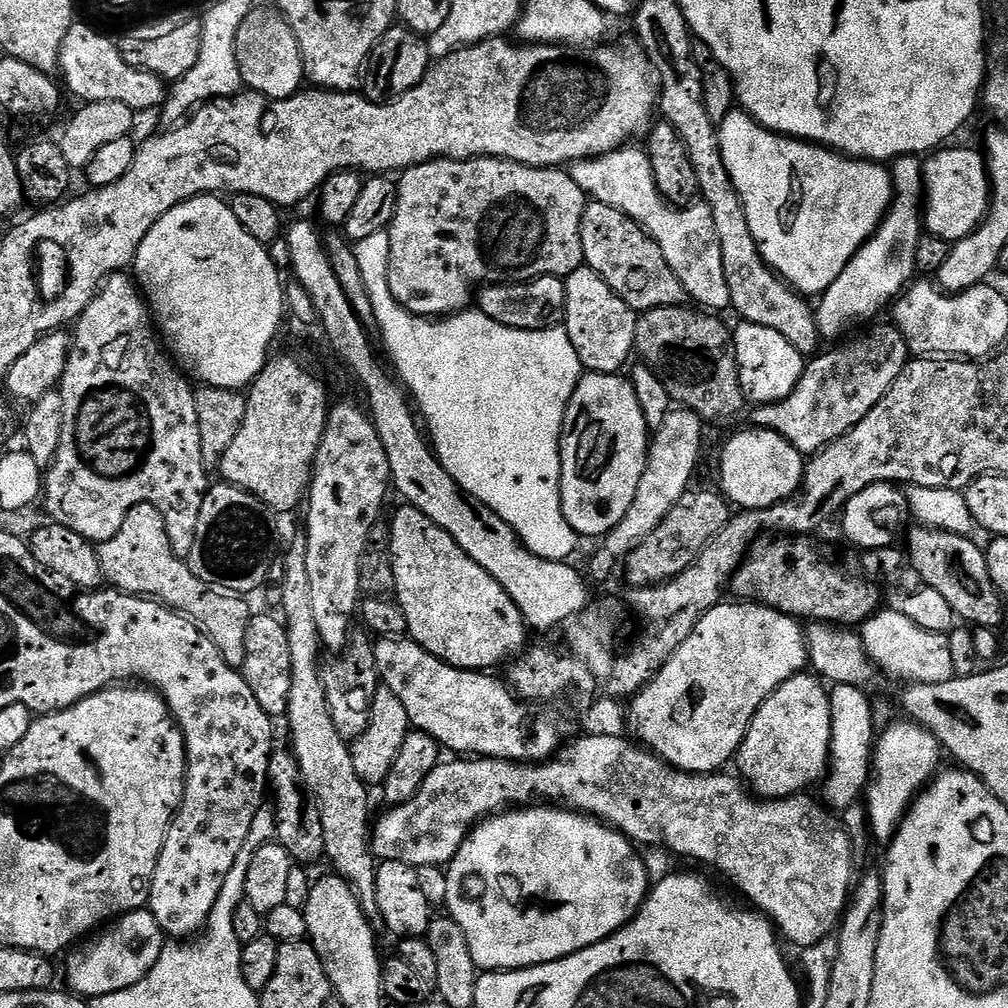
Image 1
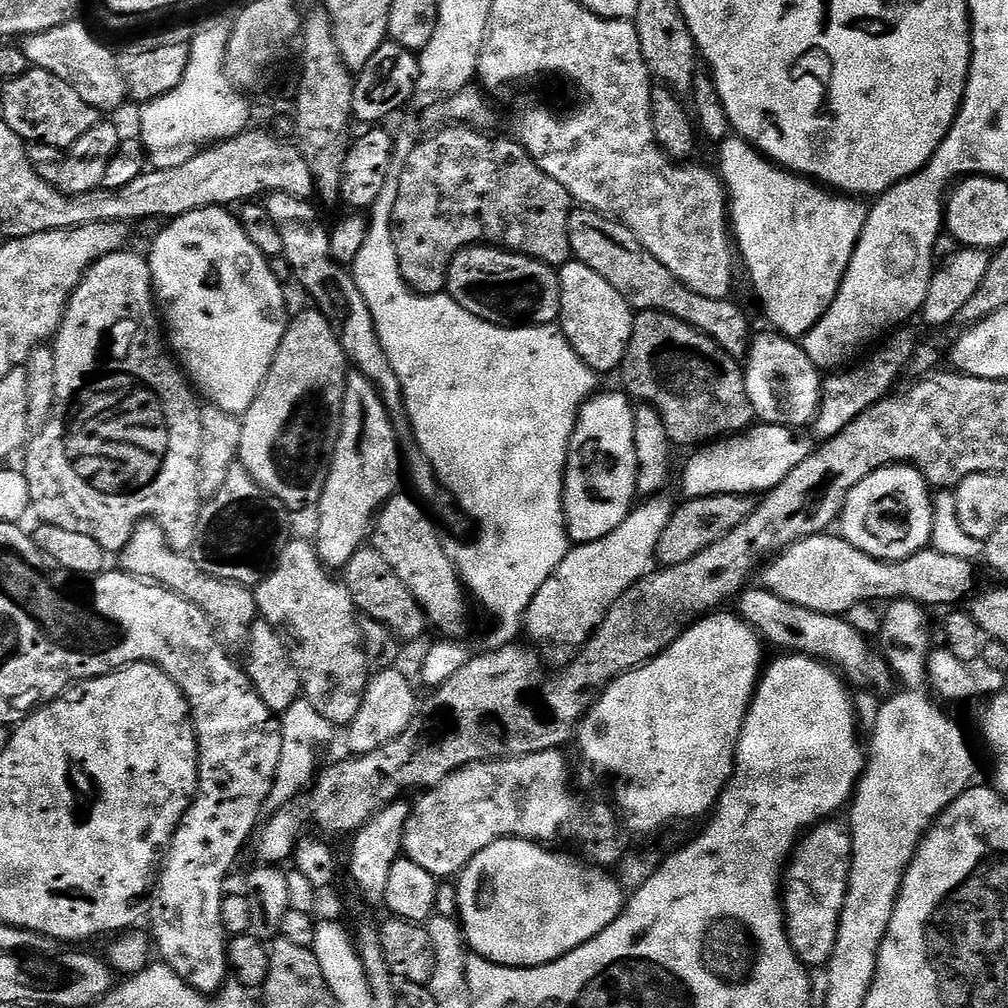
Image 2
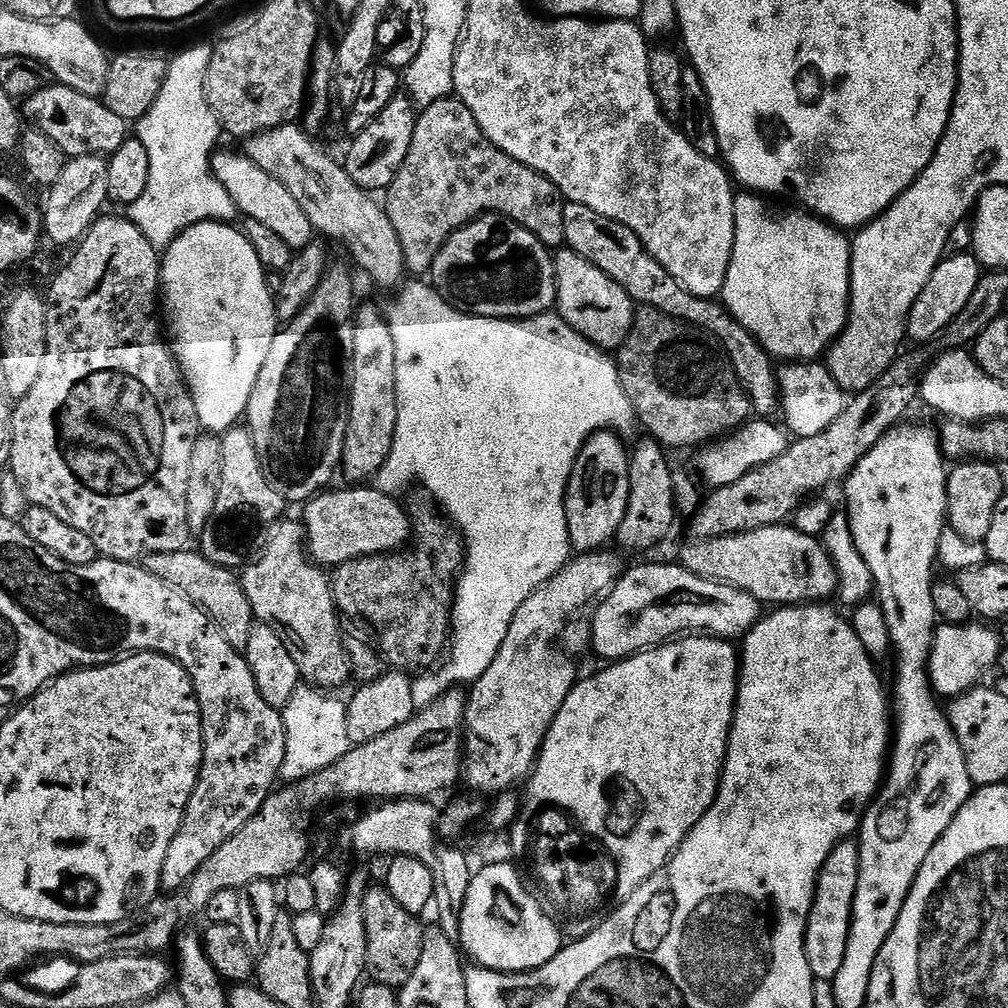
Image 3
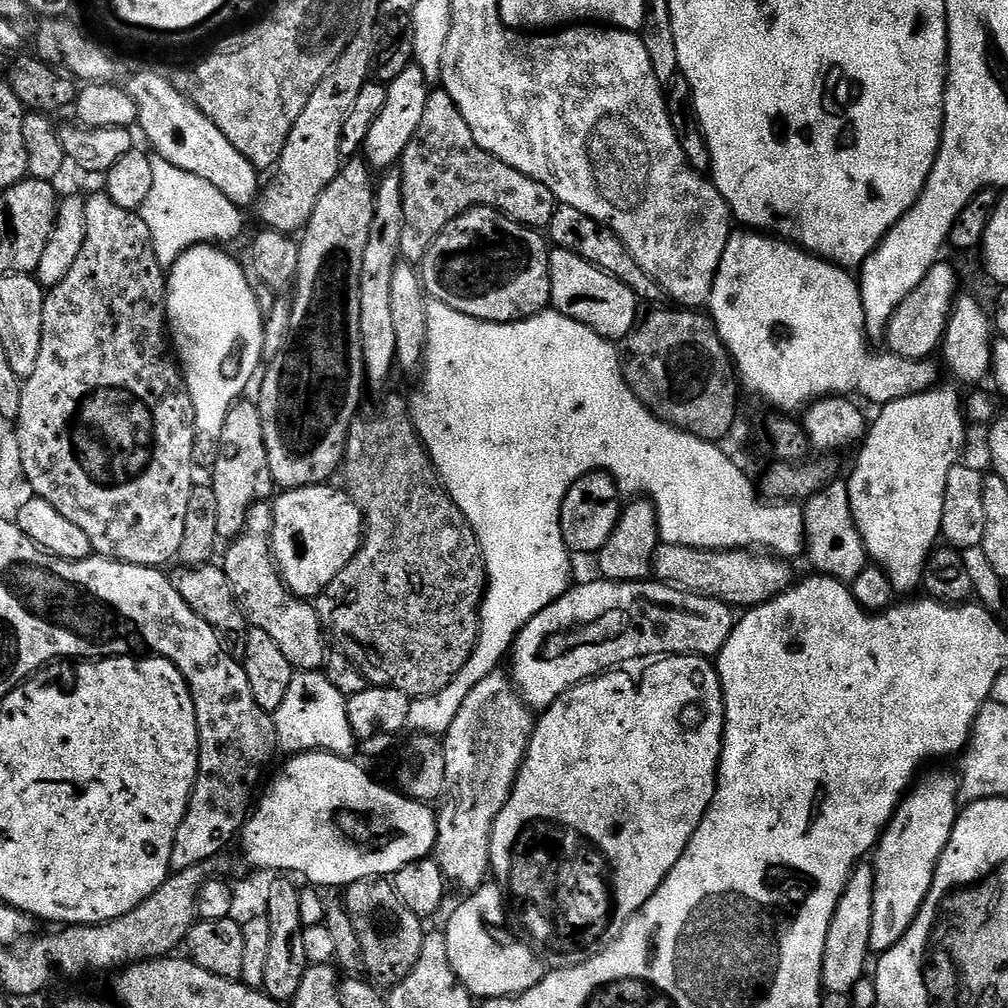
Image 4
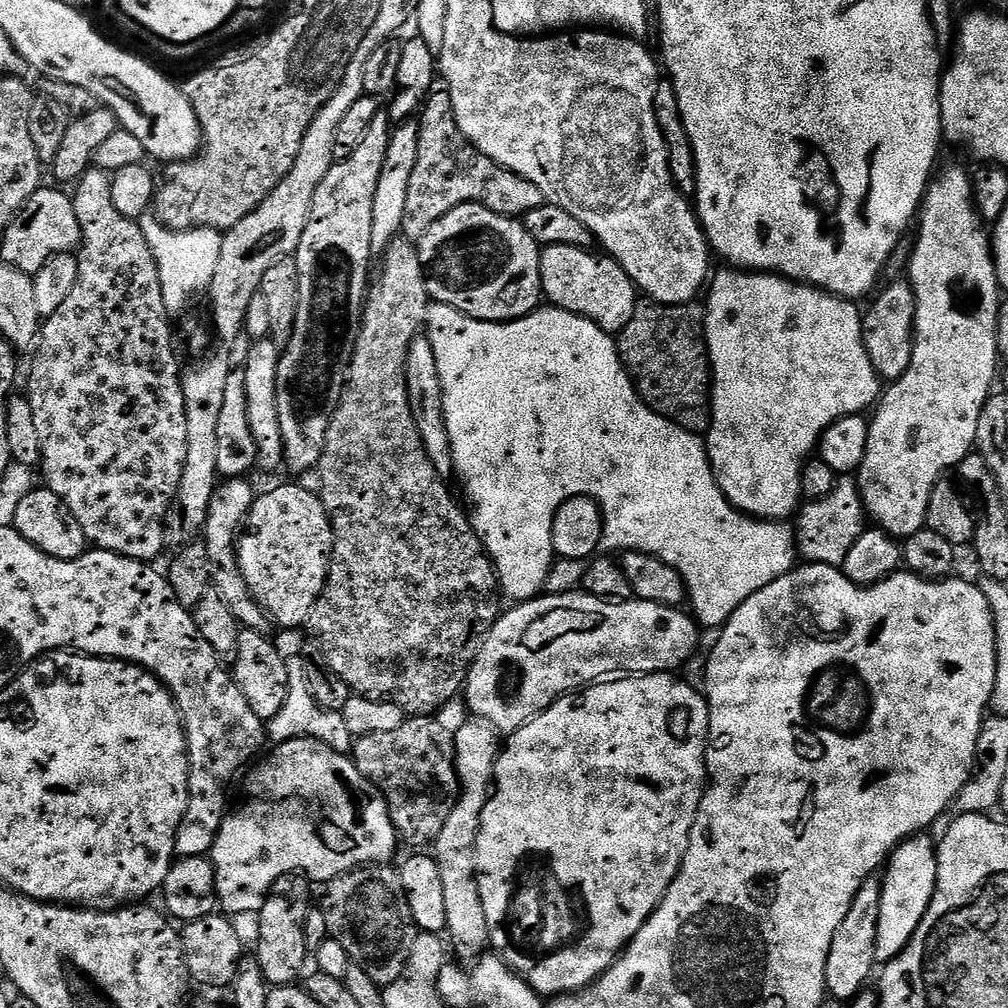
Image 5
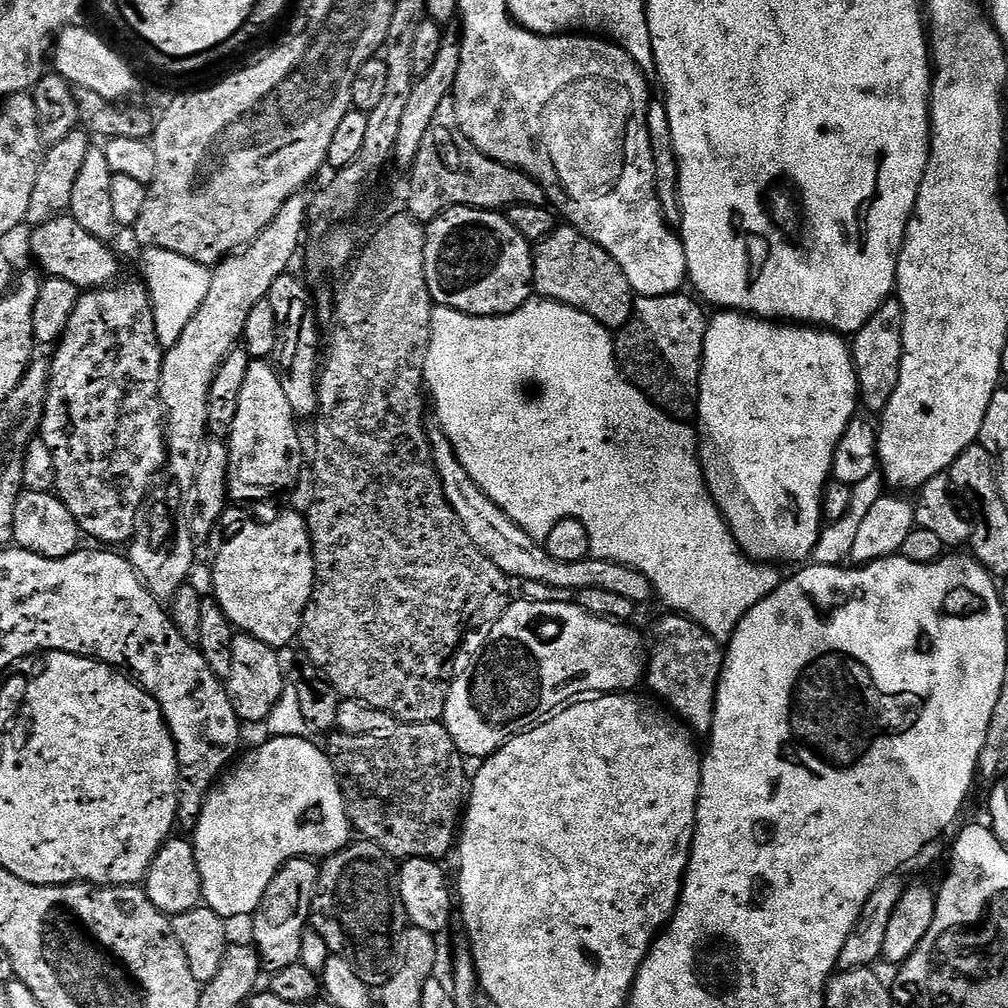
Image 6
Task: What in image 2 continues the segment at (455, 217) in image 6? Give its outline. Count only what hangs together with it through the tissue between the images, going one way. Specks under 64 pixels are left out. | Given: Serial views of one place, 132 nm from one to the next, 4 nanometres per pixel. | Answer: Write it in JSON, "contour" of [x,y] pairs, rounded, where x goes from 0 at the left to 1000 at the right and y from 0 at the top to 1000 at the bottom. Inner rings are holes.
{"contour":[[[483,242],[459,246],[446,260],[442,292],[458,308],[498,325],[509,323],[548,323],[556,315],[556,271],[547,262],[539,262]]]}

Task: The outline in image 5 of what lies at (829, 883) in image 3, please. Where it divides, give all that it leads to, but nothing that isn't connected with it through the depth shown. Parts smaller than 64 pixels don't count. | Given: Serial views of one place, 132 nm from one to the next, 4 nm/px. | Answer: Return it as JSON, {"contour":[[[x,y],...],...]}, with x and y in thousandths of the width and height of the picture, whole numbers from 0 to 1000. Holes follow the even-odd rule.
{"contour":[[[872,872],[860,873],[851,883],[847,895],[843,899],[843,907],[835,911],[835,919],[831,919],[831,927],[827,927],[827,935],[823,935],[823,946],[819,950],[819,974],[817,979],[824,991],[844,994],[848,988],[858,983],[861,971],[865,968],[865,960],[870,959],[869,932],[871,931],[871,905],[875,899],[875,877]]]}

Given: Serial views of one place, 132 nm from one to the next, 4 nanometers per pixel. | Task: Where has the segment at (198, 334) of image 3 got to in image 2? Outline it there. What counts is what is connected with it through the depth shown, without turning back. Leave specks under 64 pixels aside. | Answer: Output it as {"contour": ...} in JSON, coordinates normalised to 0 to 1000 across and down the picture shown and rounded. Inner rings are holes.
{"contour":[[[225,205],[201,206],[166,219],[145,257],[151,273],[153,298],[165,326],[165,337],[178,364],[199,390],[202,388],[206,392],[209,400],[225,409],[241,411],[252,399],[264,375],[288,320],[288,313],[282,303],[283,283],[268,272],[266,255],[244,236],[244,228],[240,228],[237,217],[226,210],[229,209]]]}

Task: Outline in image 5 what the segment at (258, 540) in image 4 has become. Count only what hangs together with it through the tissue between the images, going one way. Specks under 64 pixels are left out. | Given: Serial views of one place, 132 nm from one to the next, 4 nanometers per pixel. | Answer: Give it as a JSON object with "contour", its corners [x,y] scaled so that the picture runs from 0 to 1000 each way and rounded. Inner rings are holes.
{"contour":[[[226,474],[215,483],[212,494],[206,503],[206,513],[202,519],[200,538],[204,548],[208,550],[208,569],[210,570],[210,583],[224,597],[228,609],[237,617],[239,624],[247,627],[267,626],[268,612],[257,597],[250,592],[250,586],[244,579],[238,564],[238,550],[236,547],[236,533],[243,523],[246,508],[256,491],[255,485],[250,485],[249,475]]]}

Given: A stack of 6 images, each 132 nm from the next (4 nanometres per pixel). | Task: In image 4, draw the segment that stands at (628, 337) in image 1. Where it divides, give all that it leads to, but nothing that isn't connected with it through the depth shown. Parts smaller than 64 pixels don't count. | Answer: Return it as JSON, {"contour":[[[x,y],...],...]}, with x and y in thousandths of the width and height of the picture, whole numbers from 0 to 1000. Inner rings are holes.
{"contour":[[[557,246],[545,249],[544,275],[548,281],[546,302],[551,309],[557,310],[560,313],[569,315],[569,319],[577,319],[577,323],[589,327],[598,337],[614,339],[621,331],[625,331],[625,327],[630,323],[633,316],[633,309],[631,310],[633,296],[629,292],[629,288],[625,288],[625,284],[621,284],[617,280],[613,280],[613,276],[593,268],[593,264],[573,256],[573,252],[565,252]]]}

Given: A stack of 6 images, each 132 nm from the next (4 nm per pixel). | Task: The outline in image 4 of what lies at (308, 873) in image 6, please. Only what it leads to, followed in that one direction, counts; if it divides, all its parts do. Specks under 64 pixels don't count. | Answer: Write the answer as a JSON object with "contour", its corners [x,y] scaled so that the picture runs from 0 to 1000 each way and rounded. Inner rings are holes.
{"contour":[[[278,871],[269,880],[265,906],[268,946],[264,949],[264,970],[260,981],[265,988],[279,994],[289,994],[294,989],[296,978],[300,978],[300,966],[308,959],[300,938],[304,913],[298,910],[298,885],[286,873],[289,872]]]}

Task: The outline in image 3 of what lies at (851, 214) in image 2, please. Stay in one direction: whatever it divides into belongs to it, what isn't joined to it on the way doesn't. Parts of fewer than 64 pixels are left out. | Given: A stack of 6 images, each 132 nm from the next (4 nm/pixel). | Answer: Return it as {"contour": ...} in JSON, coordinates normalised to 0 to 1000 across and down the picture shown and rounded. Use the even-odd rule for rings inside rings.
{"contour":[[[735,189],[728,200],[728,246],[724,252],[724,260],[720,268],[720,278],[716,291],[716,301],[723,312],[733,319],[758,344],[763,353],[774,359],[810,359],[824,345],[828,337],[841,321],[841,303],[845,301],[845,243],[842,235],[834,227],[827,226],[813,214],[798,208],[790,210],[769,210],[757,193]]]}

